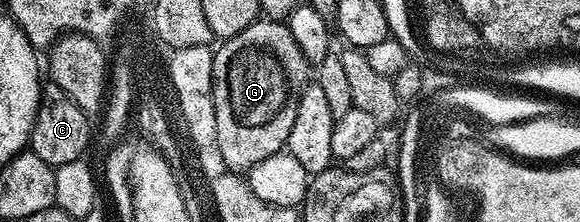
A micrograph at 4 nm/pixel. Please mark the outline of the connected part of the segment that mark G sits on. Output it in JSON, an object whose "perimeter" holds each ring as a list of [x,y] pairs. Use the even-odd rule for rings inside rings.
{"perimeter":[[[257,20],[251,22],[233,38],[221,41],[213,53],[212,95],[214,112],[218,120],[218,136],[215,149],[220,150],[220,158],[232,172],[247,172],[254,164],[266,160],[266,156],[281,153],[287,147],[290,128],[298,116],[300,92],[310,82],[310,63],[298,48],[290,28],[280,20]]]}

